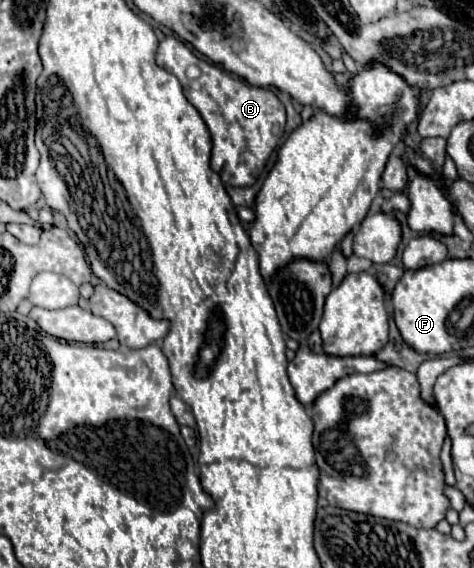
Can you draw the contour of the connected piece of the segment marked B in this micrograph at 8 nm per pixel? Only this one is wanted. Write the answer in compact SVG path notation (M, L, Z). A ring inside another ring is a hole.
M165 37L159 43L157 65L175 75L183 87L187 101L199 111L207 123L213 139L211 165L221 175L221 181L231 187L249 187L263 171L269 155L279 145L281 131L285 129L285 107L271 89L253 87L243 79L235 79L225 69L199 59L191 49L175 39ZM197 65L201 69L199 79L187 77L187 67Z

